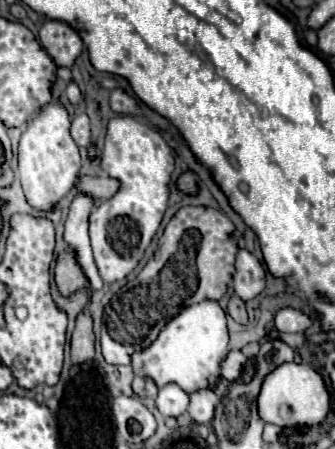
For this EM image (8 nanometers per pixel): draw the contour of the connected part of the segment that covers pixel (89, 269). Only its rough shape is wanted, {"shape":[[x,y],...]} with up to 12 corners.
{"shape":[[74,196],[64,224],[66,248],[74,252],[88,278],[100,290],[102,278],[94,264],[88,216],[94,202]]}

